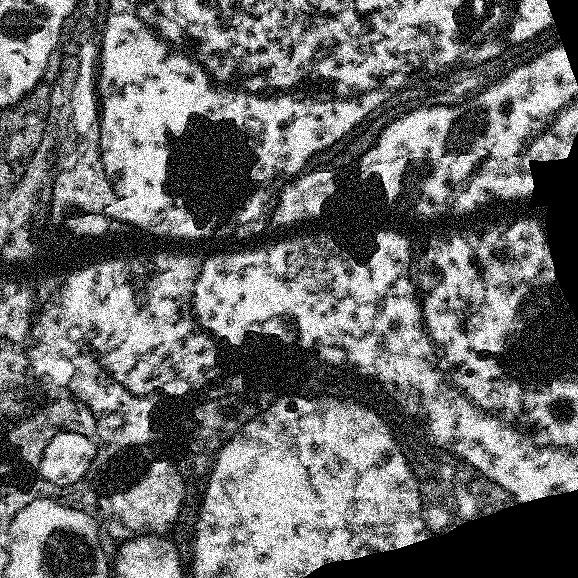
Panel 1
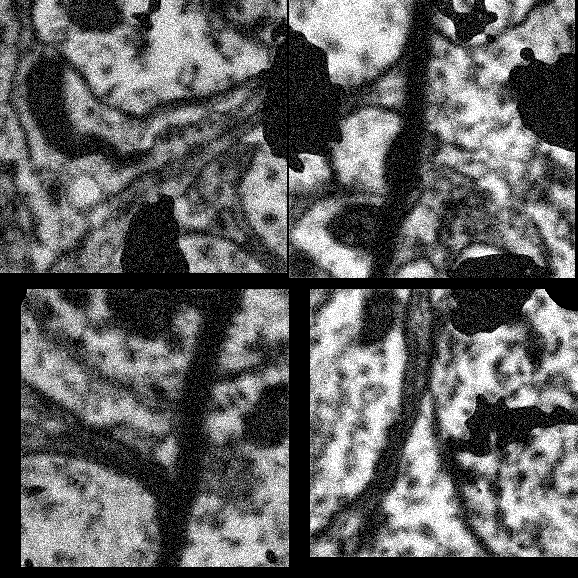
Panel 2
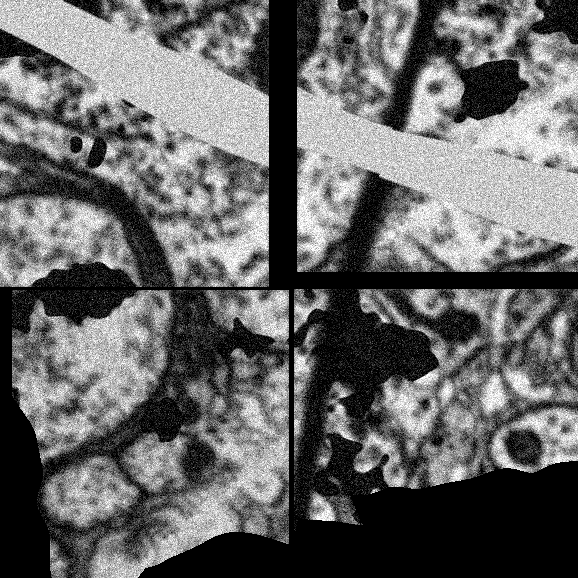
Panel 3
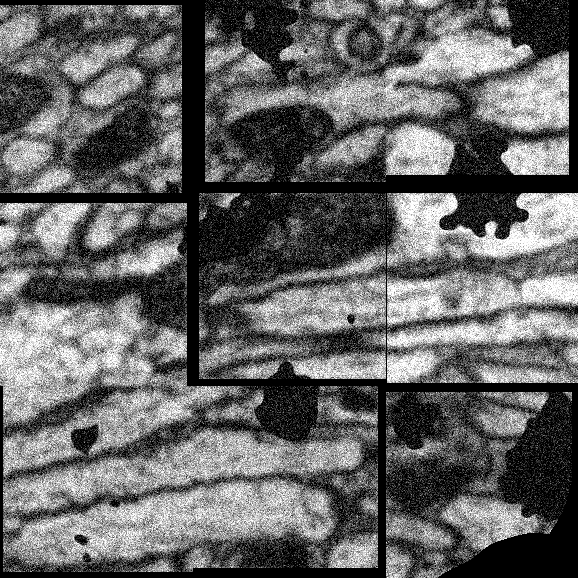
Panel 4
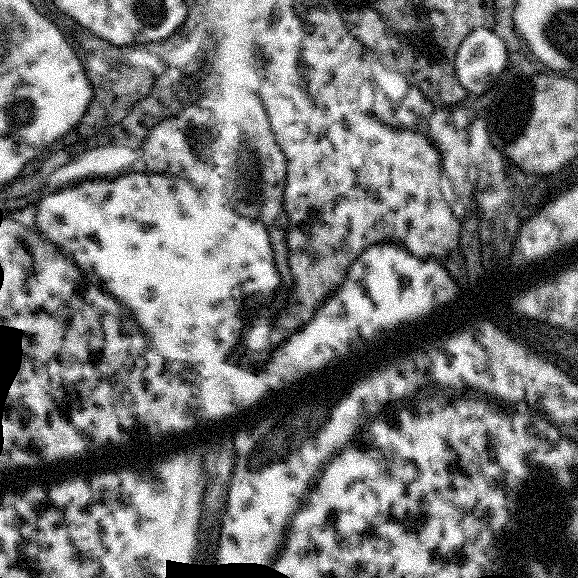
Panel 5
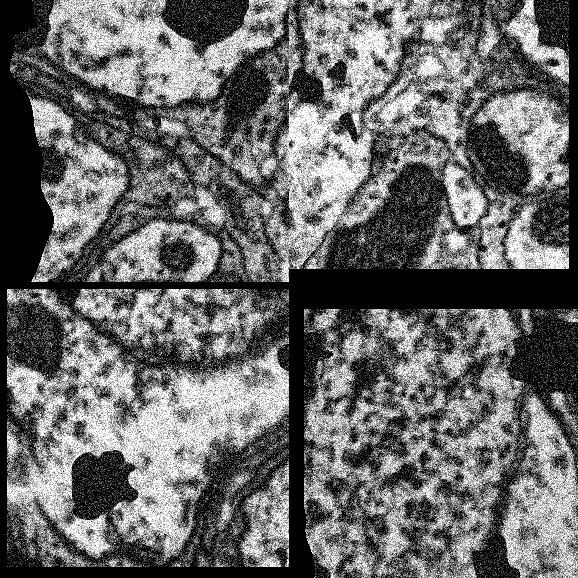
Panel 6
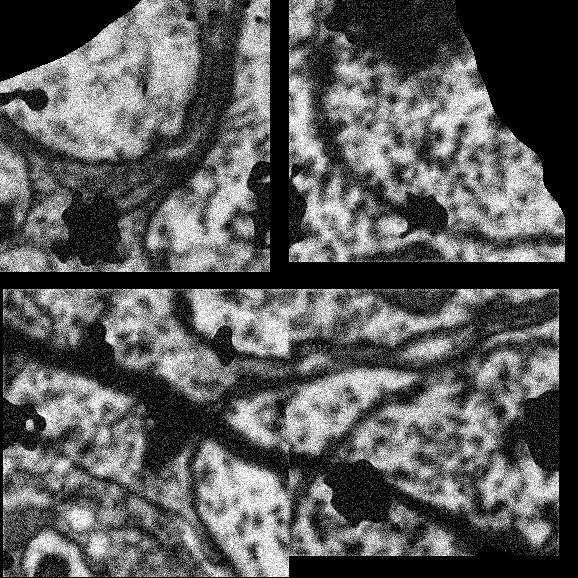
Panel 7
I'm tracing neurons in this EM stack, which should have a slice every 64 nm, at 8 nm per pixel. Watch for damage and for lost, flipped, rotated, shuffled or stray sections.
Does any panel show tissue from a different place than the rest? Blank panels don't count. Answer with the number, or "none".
4

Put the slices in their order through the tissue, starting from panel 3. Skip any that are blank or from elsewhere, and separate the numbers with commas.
3, 2, 1, 5, 7, 6

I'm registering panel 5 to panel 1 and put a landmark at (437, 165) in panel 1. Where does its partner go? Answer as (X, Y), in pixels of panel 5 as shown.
(285, 460)

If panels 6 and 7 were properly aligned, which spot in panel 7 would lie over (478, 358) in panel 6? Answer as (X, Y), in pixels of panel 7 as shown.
(476, 403)

